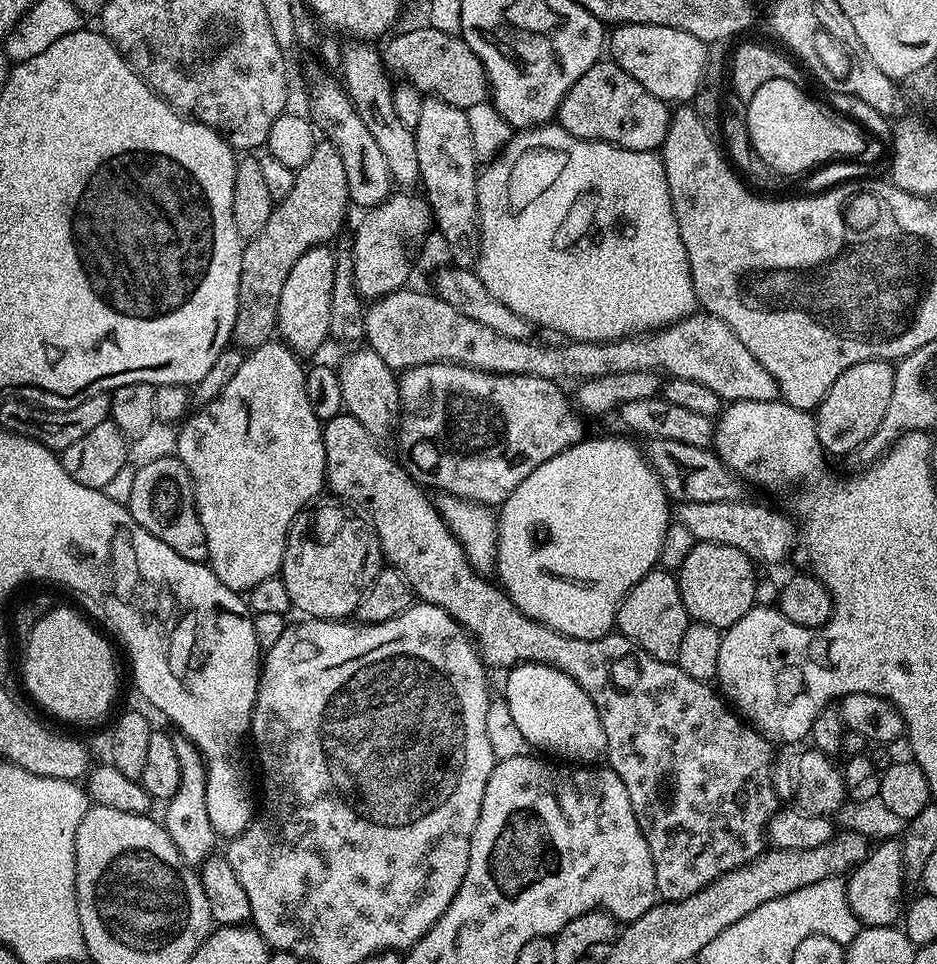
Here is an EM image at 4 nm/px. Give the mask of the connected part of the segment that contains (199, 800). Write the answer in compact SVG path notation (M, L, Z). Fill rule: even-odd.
M177 735L175 737L174 754L178 754L178 770L182 770L182 778L178 780L176 793L163 805L162 823L170 834L170 842L174 842L174 846L178 846L178 854L182 854L182 858L187 864L199 866L217 851L216 843L218 843L214 826L210 826L210 814L206 811L206 766L202 754L196 749L194 742L190 742L185 736Z

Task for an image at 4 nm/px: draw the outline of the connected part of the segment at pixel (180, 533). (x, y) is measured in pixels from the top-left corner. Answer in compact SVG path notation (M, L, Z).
M156 456L144 465L141 463L134 474L134 486L130 489L126 507L138 526L158 538L158 542L166 542L166 546L182 554L182 558L199 564L207 561L206 530L202 530L202 522L198 518L192 479L179 456Z

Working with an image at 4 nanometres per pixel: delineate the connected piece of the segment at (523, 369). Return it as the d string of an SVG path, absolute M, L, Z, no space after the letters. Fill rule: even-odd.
M411 287L399 288L367 305L364 320L364 340L371 348L376 360L386 362L393 370L403 370L446 361L447 364L461 364L467 368L480 368L484 372L498 374L526 374L557 382L572 380L593 380L606 374L626 374L626 370L650 370L667 374L678 380L702 382L702 386L714 390L721 401L770 402L780 395L778 382L738 342L738 334L709 312L697 310L685 320L658 328L654 332L642 332L638 336L624 336L621 340L590 342L560 342L564 344L536 344L532 340L506 338L466 318L466 314L454 310L450 302L428 292L411 292Z

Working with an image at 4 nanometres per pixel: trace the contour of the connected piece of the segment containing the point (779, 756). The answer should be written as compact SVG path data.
M800 744L783 745L775 753L772 766L772 785L777 797L785 805L795 806L803 812L815 816L831 817L832 812L846 804L844 790L844 774L839 763L835 764L833 757L827 752L821 752L815 746L804 748Z

